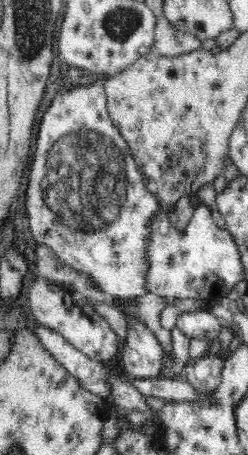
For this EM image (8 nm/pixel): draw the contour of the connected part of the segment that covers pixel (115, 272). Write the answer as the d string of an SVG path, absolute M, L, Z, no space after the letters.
M98 80L87 87L76 86L74 90L65 91L64 95L60 95L58 92L53 96L52 103L43 114L39 132L37 132L36 136L36 150L31 159L31 173L28 177L27 190L25 190L25 206L26 214L29 217L29 232L33 233L33 239L39 245L45 245L53 249L53 252L63 264L73 267L73 270L77 271L78 274L87 275L87 277L91 278L95 285L107 294L107 298L111 300L112 304L117 305L117 308L121 307L121 312L128 320L128 337L126 338L126 343L121 343L119 347L119 351L122 351L121 355L125 368L123 374L131 379L159 379L161 368L163 368L163 347L154 332L144 325L144 321L140 320L139 317L130 316L124 308L128 307L128 304L132 303L133 299L139 299L140 296L149 293L148 288L146 288L148 282L146 280L148 275L148 236L151 235L151 228L153 227L153 220L156 219L157 211L160 211L162 206L155 193L148 188L147 180L144 180L144 173L140 171L139 166L136 164L136 159L133 156L132 149L129 148L127 140L121 136L120 129L112 123L111 116L108 115L107 95L103 80Z

